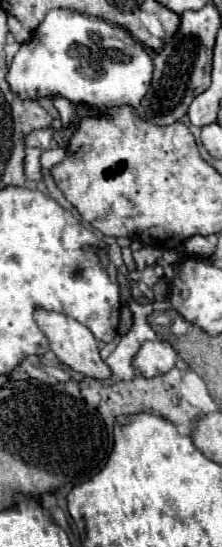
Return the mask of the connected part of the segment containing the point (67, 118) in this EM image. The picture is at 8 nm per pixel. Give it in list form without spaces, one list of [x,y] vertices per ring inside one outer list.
[[[56,97],[56,99],[54,99],[54,105],[56,105],[56,109],[60,111],[62,125],[64,125],[64,127],[72,125],[72,123],[74,123],[74,105],[72,105],[70,101],[62,99],[62,97]]]

